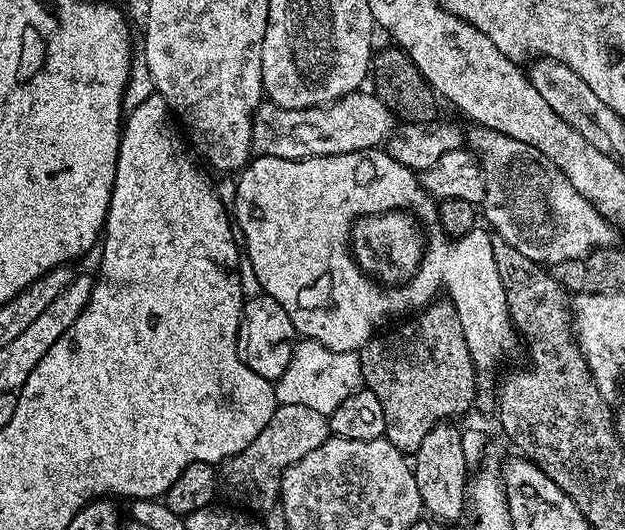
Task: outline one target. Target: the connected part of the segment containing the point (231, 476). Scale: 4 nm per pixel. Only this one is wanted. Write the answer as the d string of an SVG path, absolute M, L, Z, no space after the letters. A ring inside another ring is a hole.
M306 405L277 406L274 417L270 417L270 425L266 425L242 453L219 464L218 483L223 494L224 491L228 494L227 502L248 513L277 510L280 479L292 465L302 461L308 453L314 453L314 449L329 438L328 416L318 413L318 409L306 409Z

